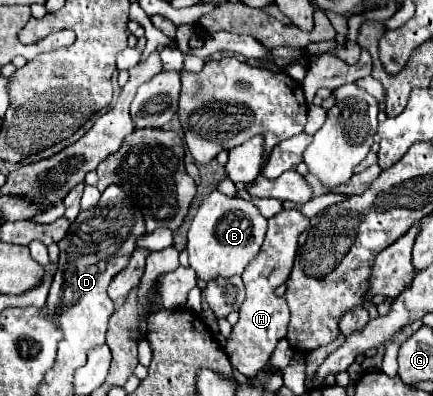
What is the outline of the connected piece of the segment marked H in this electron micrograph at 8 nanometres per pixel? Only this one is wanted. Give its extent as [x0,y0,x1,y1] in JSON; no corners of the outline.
[225,209,309,379]

